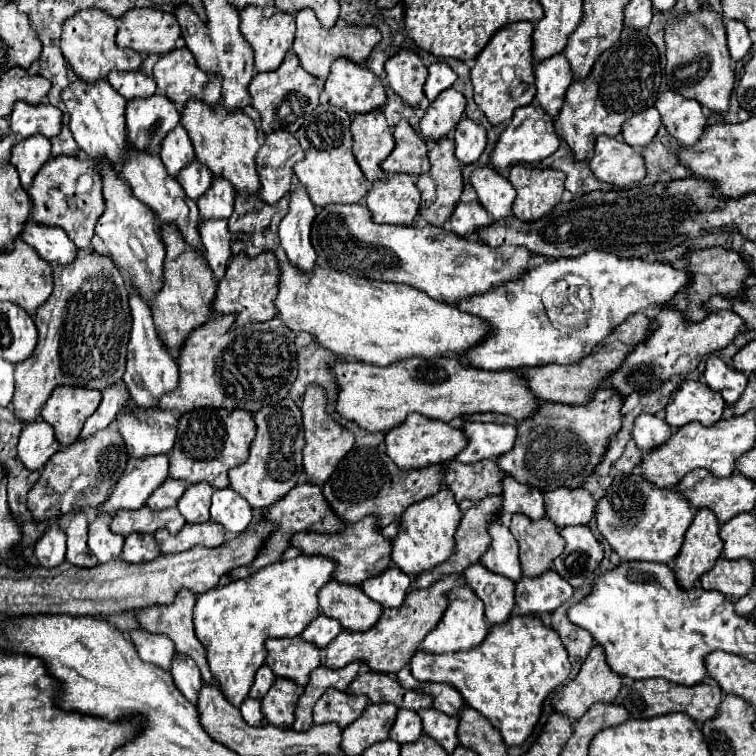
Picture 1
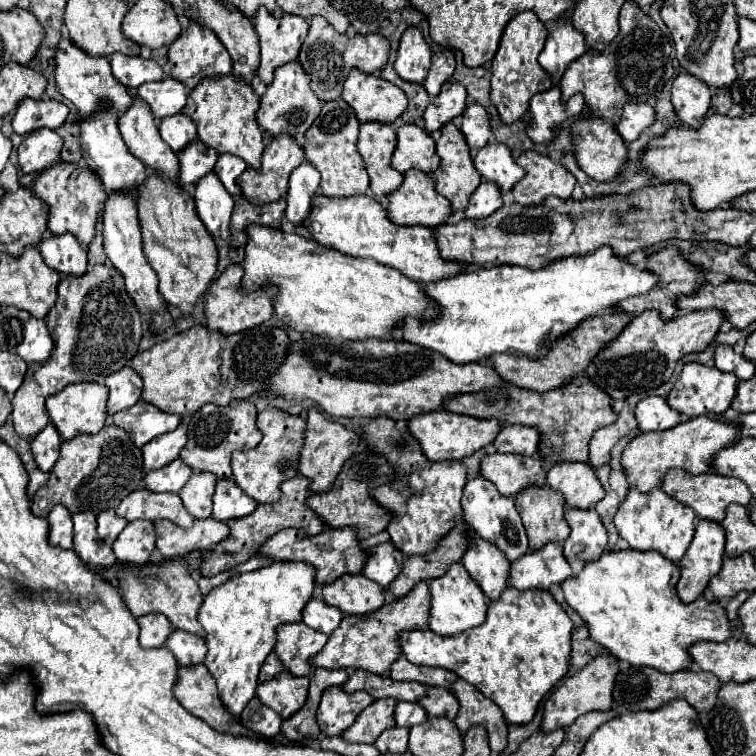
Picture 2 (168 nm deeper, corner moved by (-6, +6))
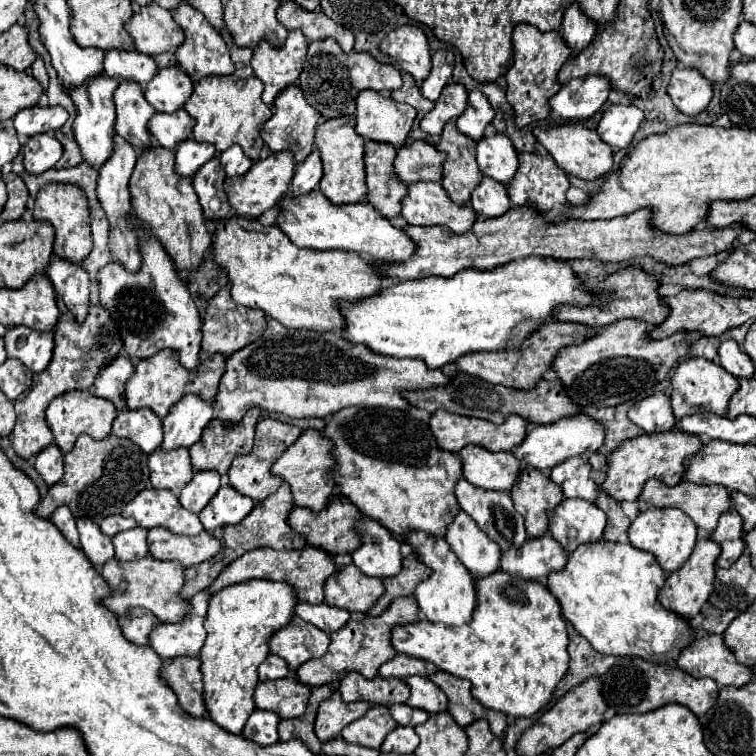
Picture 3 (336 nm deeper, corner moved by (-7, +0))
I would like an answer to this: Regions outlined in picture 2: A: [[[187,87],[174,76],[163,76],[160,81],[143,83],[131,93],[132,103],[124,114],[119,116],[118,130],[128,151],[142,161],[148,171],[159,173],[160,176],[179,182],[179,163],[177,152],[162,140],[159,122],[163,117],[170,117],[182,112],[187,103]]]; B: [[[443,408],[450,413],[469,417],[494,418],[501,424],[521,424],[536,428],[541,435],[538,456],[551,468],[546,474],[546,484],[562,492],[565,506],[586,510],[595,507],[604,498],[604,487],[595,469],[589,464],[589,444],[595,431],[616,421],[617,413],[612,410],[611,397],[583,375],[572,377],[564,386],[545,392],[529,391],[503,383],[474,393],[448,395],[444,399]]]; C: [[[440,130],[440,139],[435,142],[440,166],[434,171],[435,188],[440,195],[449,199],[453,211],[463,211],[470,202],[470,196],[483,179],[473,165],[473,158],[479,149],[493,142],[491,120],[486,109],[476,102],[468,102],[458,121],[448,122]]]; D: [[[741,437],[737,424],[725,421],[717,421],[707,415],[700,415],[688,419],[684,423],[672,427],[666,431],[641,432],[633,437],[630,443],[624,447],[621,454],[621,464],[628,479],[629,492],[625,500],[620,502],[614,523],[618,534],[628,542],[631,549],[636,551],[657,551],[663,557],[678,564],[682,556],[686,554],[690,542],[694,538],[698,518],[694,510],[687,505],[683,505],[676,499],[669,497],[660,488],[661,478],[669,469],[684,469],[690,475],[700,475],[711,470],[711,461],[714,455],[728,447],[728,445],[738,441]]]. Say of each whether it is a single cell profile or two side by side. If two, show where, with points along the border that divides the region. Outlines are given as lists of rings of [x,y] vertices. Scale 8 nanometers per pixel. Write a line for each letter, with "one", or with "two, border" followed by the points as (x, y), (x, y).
A: two, border (133, 92), (149, 106), (152, 116), (158, 122)
B: two, border (588, 462), (562, 460), (554, 463), (551, 468)
C: two, border (459, 122), (461, 132), (473, 155)
D: two, border (658, 488), (652, 488), (646, 492), (642, 492), (635, 487), (630, 489)

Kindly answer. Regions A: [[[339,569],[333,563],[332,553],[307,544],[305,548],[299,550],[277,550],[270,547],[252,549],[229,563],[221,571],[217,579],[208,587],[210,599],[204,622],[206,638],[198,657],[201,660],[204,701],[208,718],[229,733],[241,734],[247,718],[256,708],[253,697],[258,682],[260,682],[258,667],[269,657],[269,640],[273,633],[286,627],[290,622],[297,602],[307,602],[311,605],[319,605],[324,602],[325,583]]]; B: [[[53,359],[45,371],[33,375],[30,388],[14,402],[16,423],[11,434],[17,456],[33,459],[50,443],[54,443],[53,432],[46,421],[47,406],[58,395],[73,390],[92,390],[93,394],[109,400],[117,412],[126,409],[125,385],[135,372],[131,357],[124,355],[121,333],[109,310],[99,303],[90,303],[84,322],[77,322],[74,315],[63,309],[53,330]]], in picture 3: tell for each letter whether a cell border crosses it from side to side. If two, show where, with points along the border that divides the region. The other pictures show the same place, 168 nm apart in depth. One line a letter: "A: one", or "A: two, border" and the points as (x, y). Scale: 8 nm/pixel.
A: two, border (210, 596), (228, 584), (264, 578), (287, 582), (293, 587), (298, 601)
B: two, border (122, 353), (113, 358), (96, 375), (91, 388)

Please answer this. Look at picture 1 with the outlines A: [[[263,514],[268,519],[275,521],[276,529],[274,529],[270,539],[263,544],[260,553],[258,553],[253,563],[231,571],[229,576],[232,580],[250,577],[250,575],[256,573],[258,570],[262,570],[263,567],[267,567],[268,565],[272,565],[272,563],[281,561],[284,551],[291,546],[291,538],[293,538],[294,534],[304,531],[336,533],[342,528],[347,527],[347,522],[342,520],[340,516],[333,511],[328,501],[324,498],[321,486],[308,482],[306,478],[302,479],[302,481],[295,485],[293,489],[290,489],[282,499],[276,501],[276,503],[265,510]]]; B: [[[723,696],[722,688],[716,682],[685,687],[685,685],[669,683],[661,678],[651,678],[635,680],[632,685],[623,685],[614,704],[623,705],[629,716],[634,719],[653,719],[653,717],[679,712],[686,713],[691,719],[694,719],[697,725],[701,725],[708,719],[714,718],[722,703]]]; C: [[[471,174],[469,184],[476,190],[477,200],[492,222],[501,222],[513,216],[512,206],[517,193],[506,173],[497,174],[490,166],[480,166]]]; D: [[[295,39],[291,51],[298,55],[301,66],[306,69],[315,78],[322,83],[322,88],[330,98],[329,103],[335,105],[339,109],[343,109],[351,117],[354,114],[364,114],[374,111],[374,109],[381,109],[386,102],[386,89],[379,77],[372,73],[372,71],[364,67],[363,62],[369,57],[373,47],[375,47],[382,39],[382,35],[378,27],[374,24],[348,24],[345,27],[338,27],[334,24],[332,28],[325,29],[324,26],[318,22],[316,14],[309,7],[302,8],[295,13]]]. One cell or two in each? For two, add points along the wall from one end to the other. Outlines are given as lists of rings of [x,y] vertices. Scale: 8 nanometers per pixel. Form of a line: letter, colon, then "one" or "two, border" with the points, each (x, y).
A: one
B: one
C: one
D: two, border (362, 64), (353, 62), (349, 58), (338, 56), (331, 63), (329, 72), (322, 83)

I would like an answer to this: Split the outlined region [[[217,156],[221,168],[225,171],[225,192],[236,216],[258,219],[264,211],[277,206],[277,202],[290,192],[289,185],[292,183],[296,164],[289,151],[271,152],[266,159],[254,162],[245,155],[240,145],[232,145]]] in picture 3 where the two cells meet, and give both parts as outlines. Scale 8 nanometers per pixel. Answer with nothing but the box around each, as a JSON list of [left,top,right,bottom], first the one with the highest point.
[[217,145,254,178],[224,151,296,219]]

